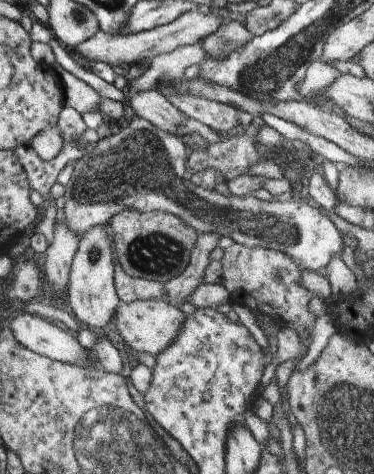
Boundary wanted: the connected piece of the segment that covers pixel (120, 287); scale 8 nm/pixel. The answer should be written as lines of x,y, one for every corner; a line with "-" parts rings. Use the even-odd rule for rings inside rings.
117,260
113,261
113,282
115,284
115,292
119,302
129,304
135,300
155,299
167,301
165,290
160,282
143,280
127,276

